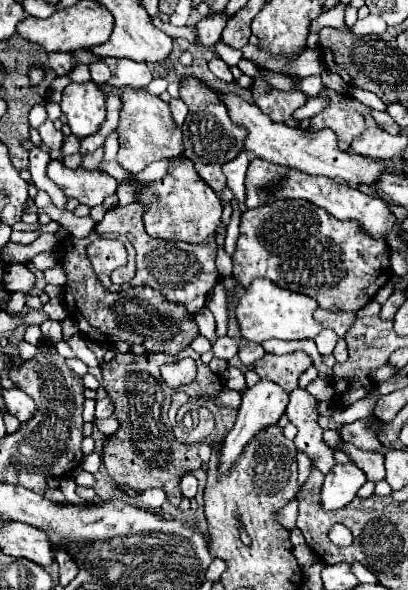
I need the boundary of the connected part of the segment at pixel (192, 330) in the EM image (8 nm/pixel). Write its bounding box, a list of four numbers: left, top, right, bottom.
[60,232,200,354]

